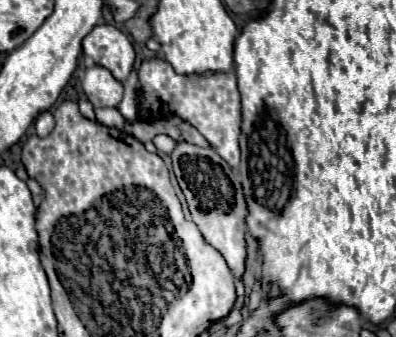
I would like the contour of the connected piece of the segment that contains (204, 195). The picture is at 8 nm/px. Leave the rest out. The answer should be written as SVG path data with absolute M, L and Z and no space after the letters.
M179 142L171 154L171 160L173 160L173 172L177 176L177 182L187 198L191 220L199 228L203 240L225 258L233 278L241 278L247 260L247 242L245 242L247 202L245 196L243 198L237 196L229 180L227 162L215 150L199 148L189 142Z

